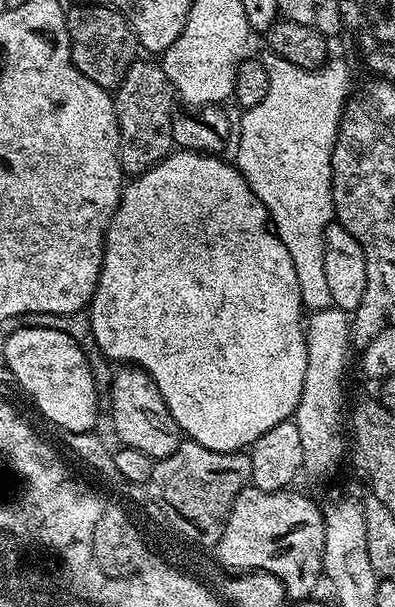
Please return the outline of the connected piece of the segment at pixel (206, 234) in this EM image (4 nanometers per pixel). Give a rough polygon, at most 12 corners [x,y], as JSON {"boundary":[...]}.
{"boundary":[[235,164],[121,192],[90,302],[185,438],[251,447],[307,373],[294,259]]}

